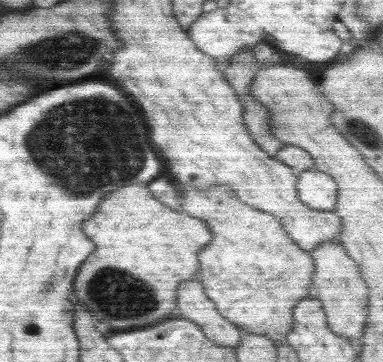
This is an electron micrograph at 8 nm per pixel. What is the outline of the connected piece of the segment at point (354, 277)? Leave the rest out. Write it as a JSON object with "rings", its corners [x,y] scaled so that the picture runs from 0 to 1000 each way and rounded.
{"rings":[[[869,666],[838,671],[828,688],[812,693],[812,710],[822,727],[817,782],[828,793],[828,820],[838,826],[854,865],[854,892],[864,914],[906,936],[932,936],[953,903],[958,876],[958,787],[937,760],[937,738],[916,710],[906,710],[901,688]]]}

